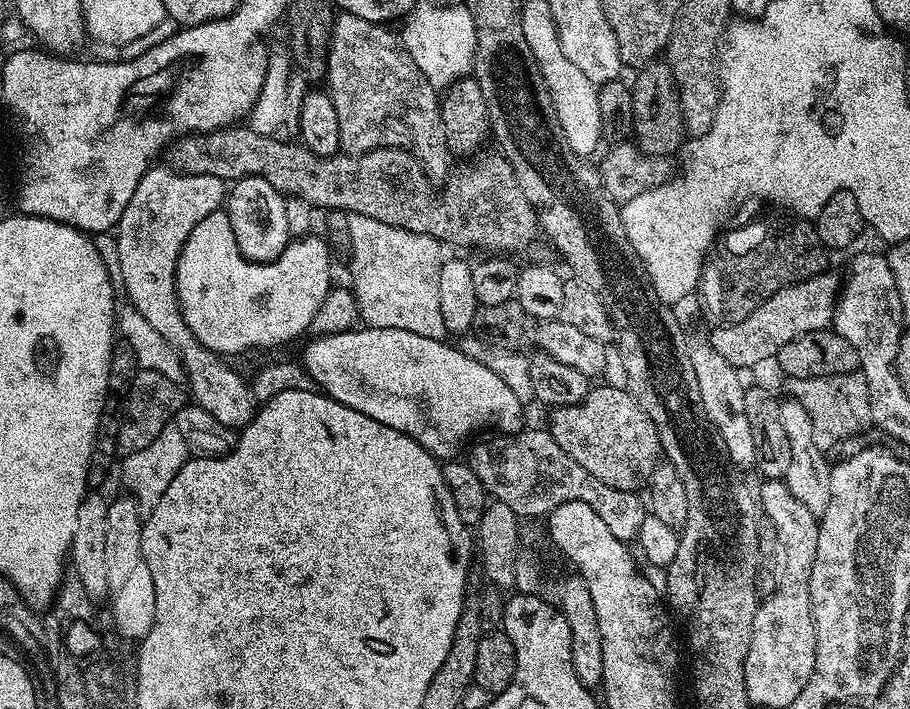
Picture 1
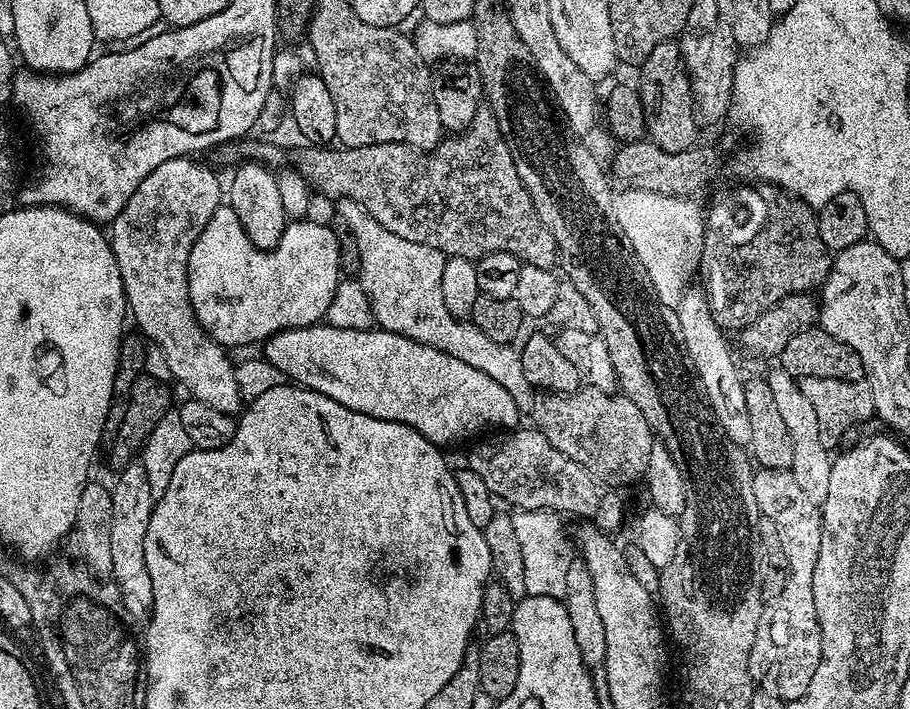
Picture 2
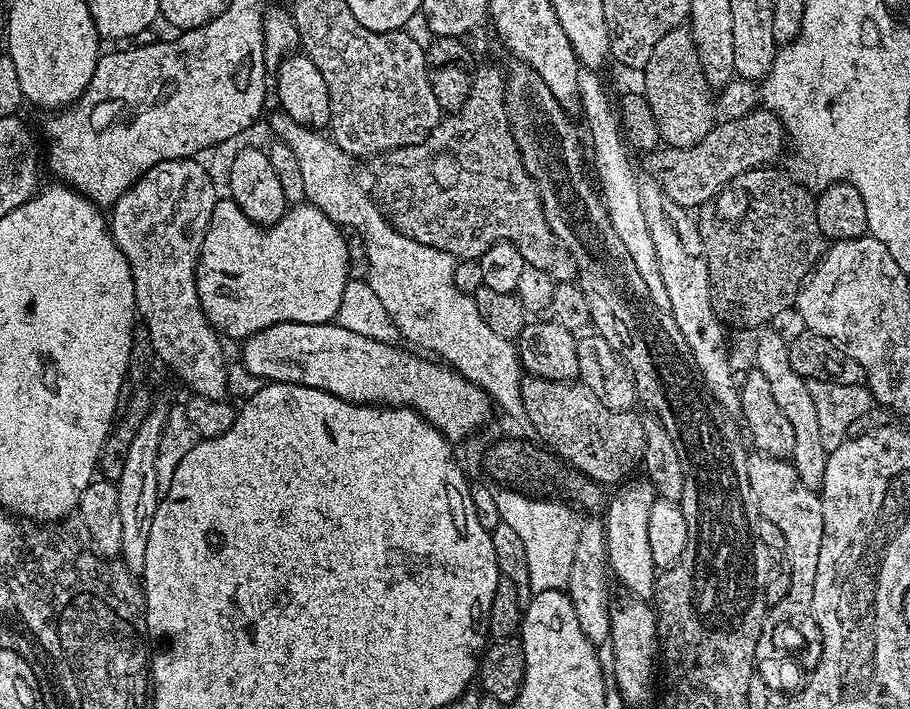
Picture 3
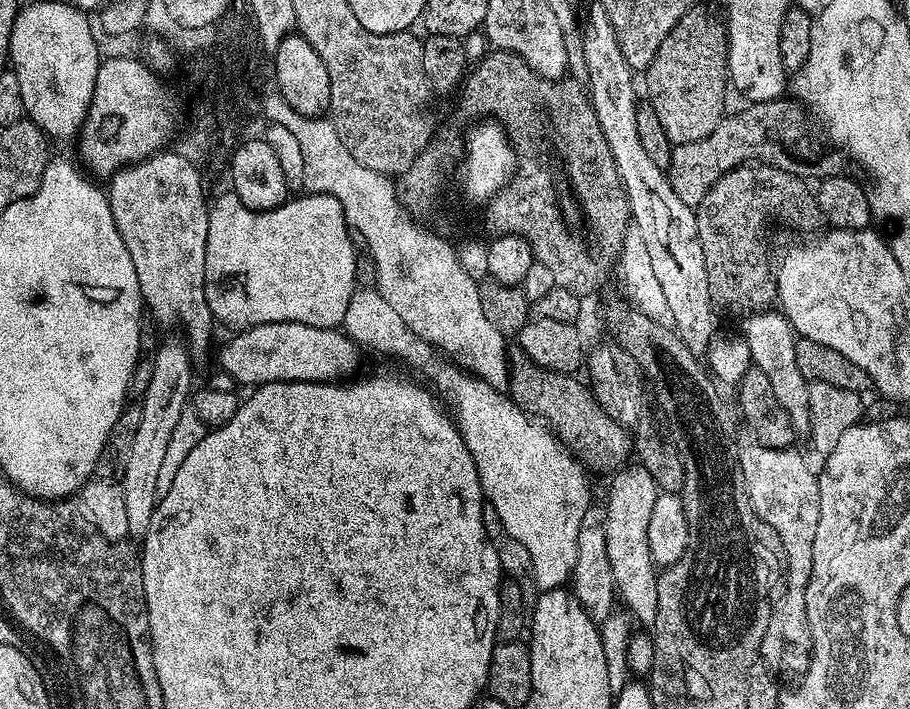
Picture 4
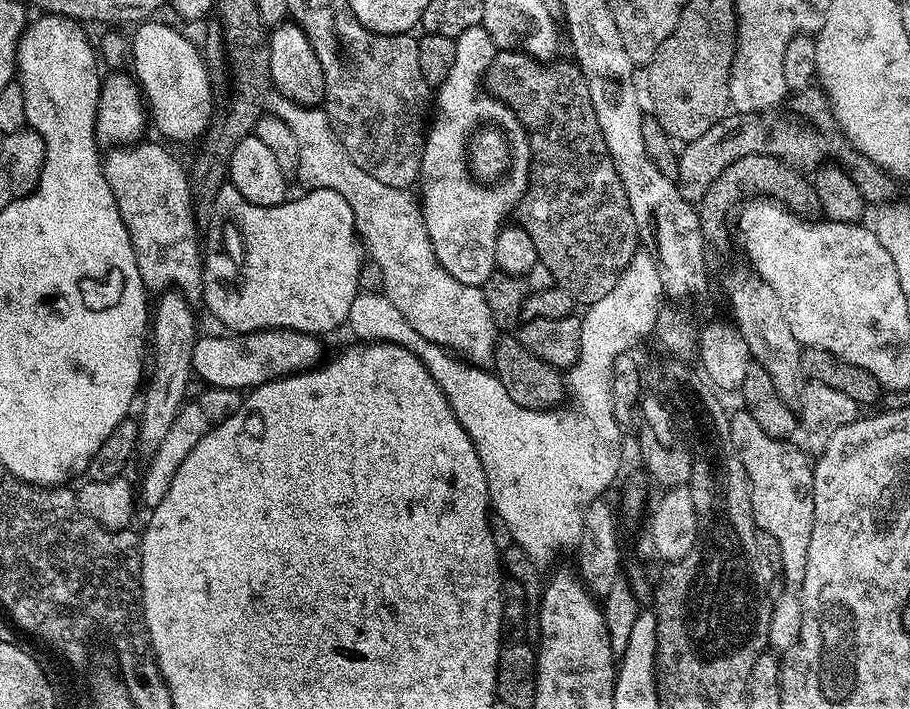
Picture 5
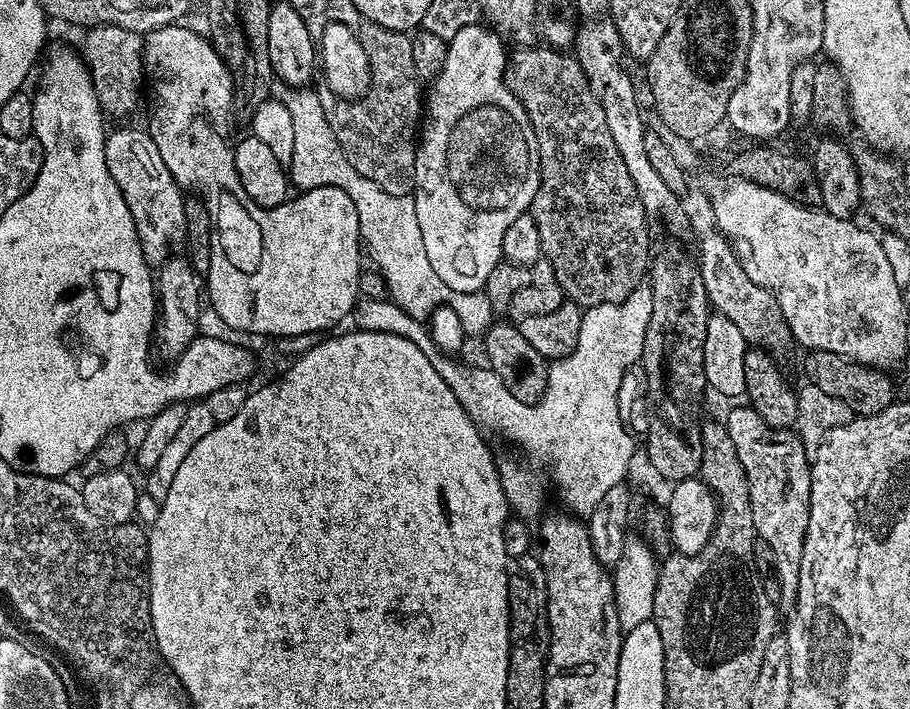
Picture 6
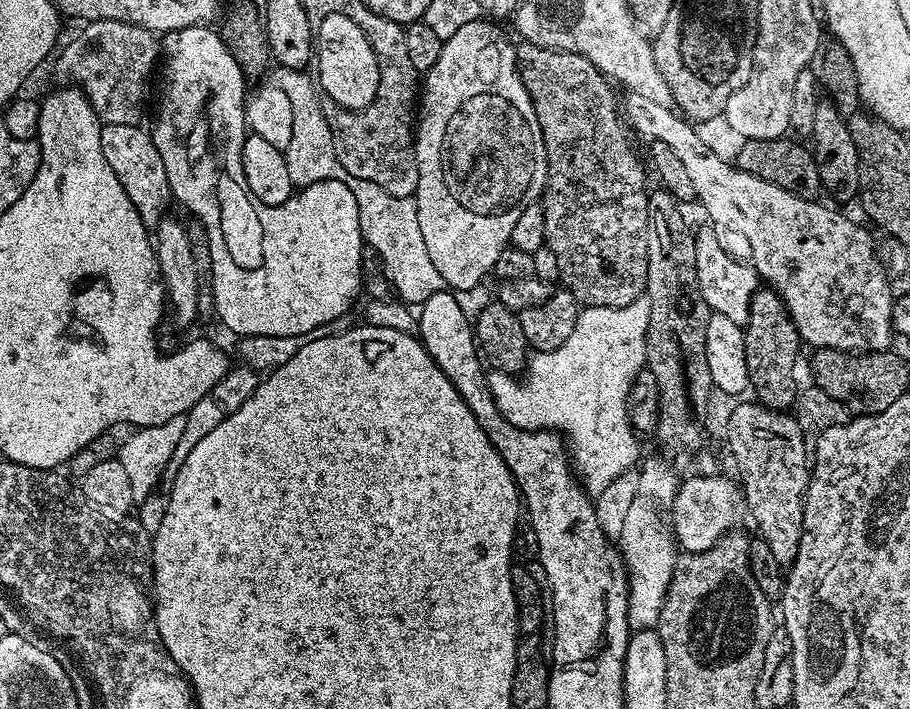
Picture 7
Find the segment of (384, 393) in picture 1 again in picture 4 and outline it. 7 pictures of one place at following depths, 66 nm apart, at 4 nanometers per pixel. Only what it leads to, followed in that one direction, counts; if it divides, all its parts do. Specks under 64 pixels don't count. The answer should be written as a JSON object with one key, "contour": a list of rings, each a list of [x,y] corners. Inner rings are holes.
{"contour":[[[289,320],[246,328],[233,336],[236,337],[226,341],[220,352],[219,367],[232,375],[240,386],[274,382],[336,382],[353,375],[351,372],[359,366],[362,355],[361,349],[343,331]]]}

